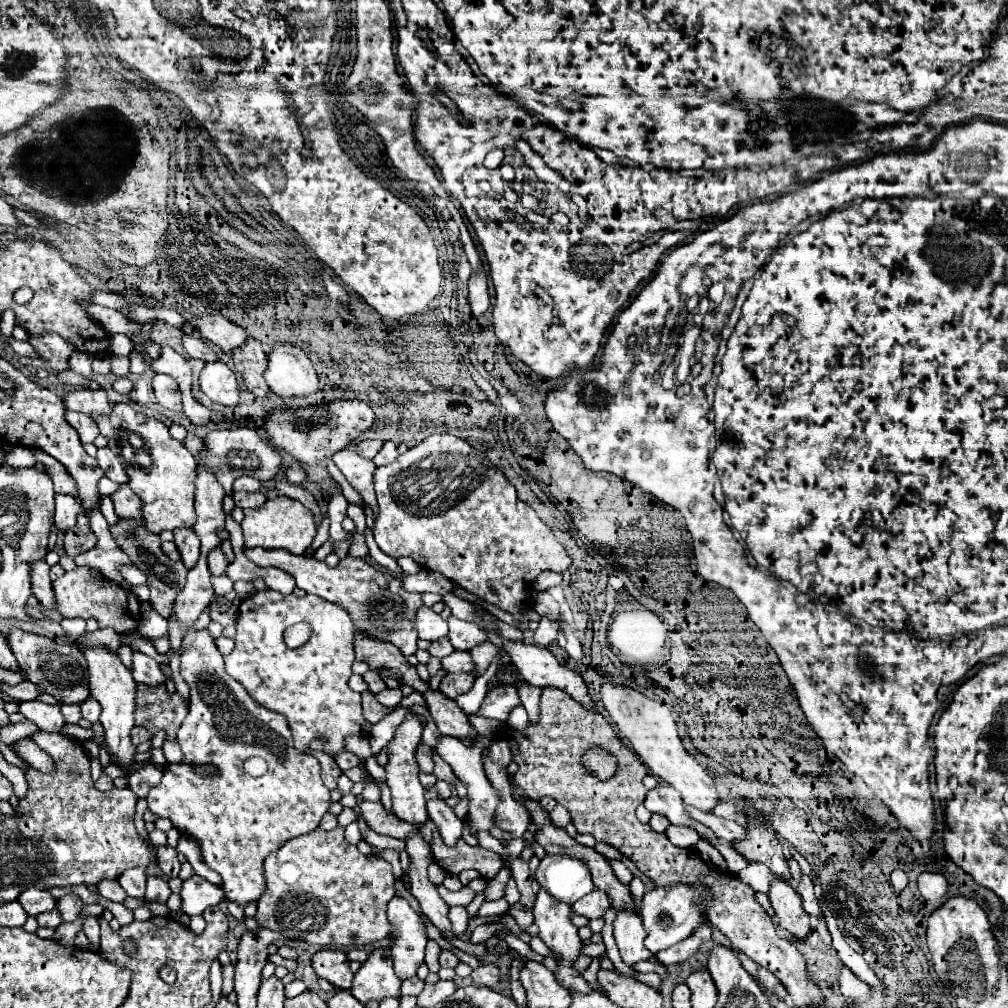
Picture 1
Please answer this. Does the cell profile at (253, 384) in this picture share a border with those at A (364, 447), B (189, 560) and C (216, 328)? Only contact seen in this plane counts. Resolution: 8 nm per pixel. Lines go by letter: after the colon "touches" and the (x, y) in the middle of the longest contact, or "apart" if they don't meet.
A: apart
B: apart
C: touches (240, 347)

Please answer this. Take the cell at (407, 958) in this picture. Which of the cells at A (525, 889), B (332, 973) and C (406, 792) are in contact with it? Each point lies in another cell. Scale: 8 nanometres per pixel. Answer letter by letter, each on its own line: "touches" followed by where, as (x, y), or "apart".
A: apart
B: apart
C: apart

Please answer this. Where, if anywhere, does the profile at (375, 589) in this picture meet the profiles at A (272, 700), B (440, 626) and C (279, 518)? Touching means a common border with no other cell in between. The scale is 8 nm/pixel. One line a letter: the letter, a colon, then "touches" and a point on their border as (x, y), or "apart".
A: touches (337, 605)
B: touches (415, 622)
C: touches (273, 548)

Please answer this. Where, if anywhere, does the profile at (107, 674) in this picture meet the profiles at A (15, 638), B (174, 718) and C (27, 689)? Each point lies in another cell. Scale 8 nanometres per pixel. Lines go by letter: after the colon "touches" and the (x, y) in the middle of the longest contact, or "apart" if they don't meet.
A: touches (87, 669)
B: touches (135, 704)
C: apart

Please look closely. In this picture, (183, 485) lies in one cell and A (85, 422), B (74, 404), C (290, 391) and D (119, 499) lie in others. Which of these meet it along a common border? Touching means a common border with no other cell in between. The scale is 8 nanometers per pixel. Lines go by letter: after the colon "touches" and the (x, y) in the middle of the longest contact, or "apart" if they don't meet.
A: touches (96, 424)
B: touches (105, 414)
C: apart
D: touches (140, 502)

